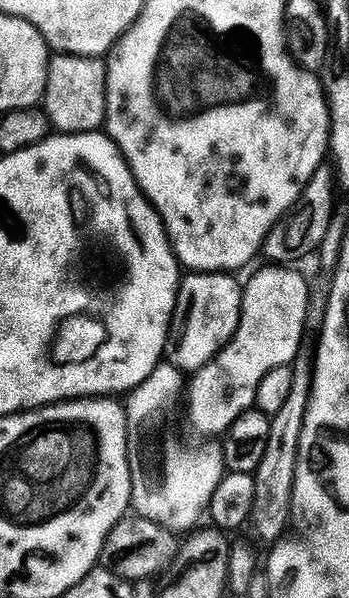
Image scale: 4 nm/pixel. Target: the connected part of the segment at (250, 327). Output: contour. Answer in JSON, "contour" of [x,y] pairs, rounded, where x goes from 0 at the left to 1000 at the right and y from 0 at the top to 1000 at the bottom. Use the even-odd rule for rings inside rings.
{"contour":[[[782,446],[748,450],[696,477],[696,507],[691,508],[691,538],[673,560],[633,585],[633,590],[605,607],[585,610],[570,622],[550,625],[536,644],[536,671],[542,664],[542,704],[576,724],[602,724],[630,732],[653,726],[659,716],[693,694],[716,689],[734,679],[742,640],[814,610],[837,612],[854,594],[868,587],[862,569],[880,564],[874,542],[880,520],[891,505],[891,477],[862,457],[848,457],[840,446]]]}

